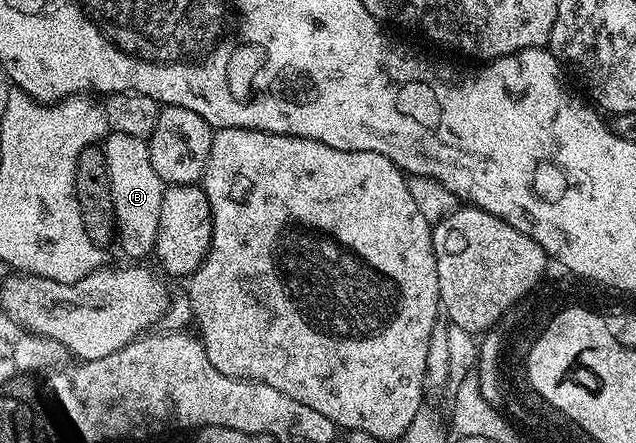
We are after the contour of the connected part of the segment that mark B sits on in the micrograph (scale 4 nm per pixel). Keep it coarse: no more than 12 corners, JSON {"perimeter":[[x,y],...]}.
{"perimeter":[[147,139],[102,140],[118,247],[156,249],[165,183]]}

